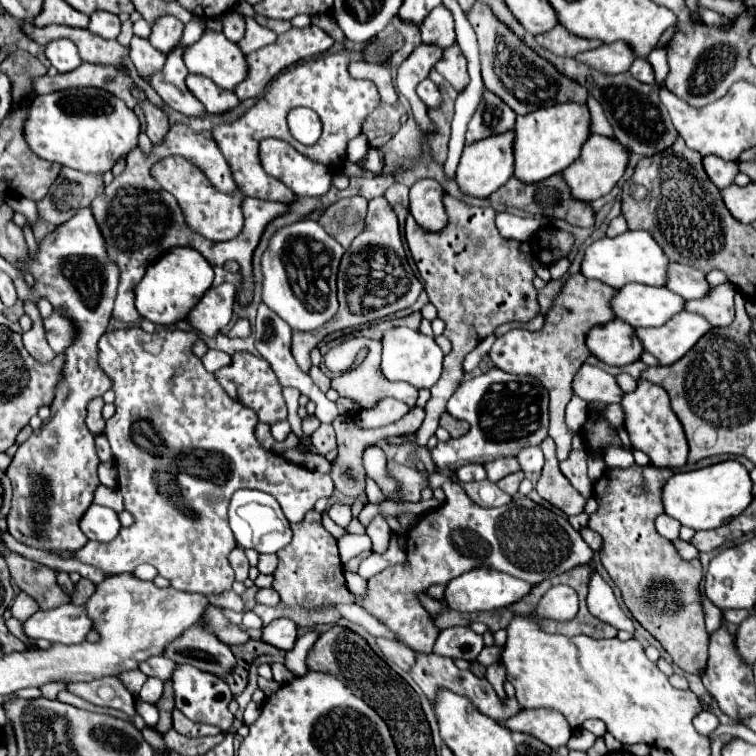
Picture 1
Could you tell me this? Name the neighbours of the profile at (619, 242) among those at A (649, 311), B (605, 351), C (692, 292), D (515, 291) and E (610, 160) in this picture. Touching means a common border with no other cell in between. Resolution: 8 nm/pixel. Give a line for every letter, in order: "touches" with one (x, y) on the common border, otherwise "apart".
A: touches (643, 284)
B: apart
C: touches (668, 273)
D: apart
E: apart

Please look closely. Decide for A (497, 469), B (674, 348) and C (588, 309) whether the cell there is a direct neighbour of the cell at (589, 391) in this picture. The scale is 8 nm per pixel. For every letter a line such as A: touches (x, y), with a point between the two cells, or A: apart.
A: apart
B: apart
C: touches (574, 376)

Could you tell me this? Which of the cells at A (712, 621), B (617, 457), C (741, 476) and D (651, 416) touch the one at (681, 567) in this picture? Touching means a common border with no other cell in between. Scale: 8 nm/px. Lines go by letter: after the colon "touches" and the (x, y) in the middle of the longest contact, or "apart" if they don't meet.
A: touches (703, 612)
B: touches (620, 468)
C: touches (662, 492)
D: touches (660, 467)

